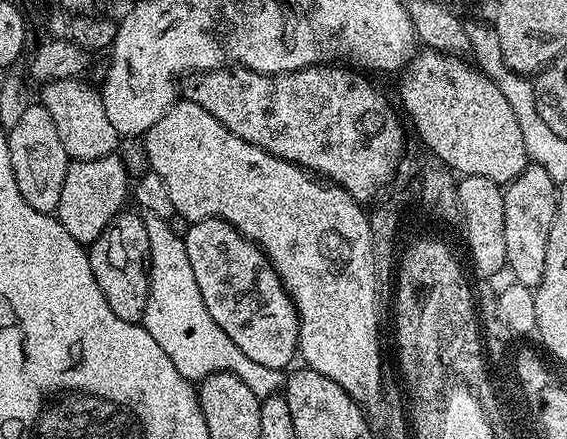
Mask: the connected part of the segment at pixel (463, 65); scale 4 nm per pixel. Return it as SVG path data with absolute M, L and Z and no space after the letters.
M422 48L415 53L405 67L406 79L398 86L402 97L402 106L408 117L414 121L414 130L422 137L422 142L431 150L437 161L446 163L451 171L465 176L488 176L488 180L499 184L508 184L524 172L528 165L524 136L520 136L520 124L508 105L508 100L496 88L488 75L465 57L457 54L442 54L438 50Z

